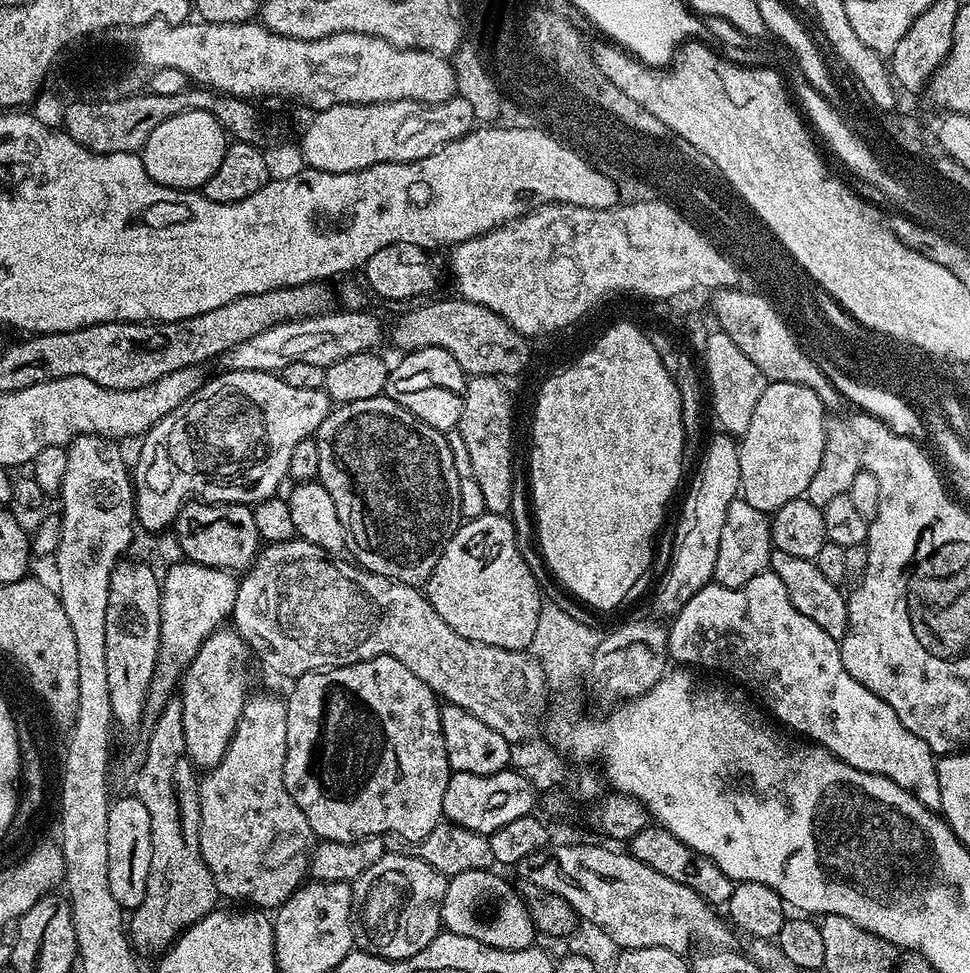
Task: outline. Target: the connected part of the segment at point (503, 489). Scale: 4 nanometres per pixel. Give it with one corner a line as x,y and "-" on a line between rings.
474,376
464,385
464,405
462,406
462,418
458,425
458,431
462,434
462,442
466,442
466,450
470,453
470,467
474,469
474,478
478,478
478,487
482,490
482,502
485,512
493,512
499,516
508,516
512,508
512,491
515,490
516,468
512,465
512,400
504,389
505,381
495,376

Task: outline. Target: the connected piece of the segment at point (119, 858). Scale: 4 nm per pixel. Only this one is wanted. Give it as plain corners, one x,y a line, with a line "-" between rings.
128,794
121,800
113,799
109,803
106,850
110,854
110,891
121,908
134,910
142,898
146,898
146,878
150,878
150,814
146,814
146,806
142,806
135,794

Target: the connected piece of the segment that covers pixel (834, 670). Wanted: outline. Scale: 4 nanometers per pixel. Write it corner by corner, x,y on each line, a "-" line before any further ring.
772,571
759,572
750,578
744,588
727,588
713,582
698,590
698,594
694,594
694,598
690,598
690,602
686,602
686,606
682,606
682,610
671,617
668,655
675,663
677,660
680,666
701,664
704,668
721,668
729,672
734,679
741,680
764,699
763,707
769,713
772,711
771,715
785,729
793,733
801,732
796,734
819,744
842,762
854,766
854,770
878,774
890,778
890,782
898,782
898,786
914,794
914,798
918,798
918,802
927,808
939,809
937,757
930,746
926,746
918,734
910,734
910,730
898,722
898,714
894,714
894,710
890,710
882,698
870,694
862,682
854,682
854,678
846,674
839,643
830,638
822,626
810,622
806,614
798,614
798,610
794,610
794,602
790,602
790,594
786,594
782,578

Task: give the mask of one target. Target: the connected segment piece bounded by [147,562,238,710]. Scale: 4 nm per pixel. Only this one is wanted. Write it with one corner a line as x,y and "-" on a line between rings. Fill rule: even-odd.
191,562
173,564
163,573
160,593
160,656
156,659
156,672
152,675
152,685
148,688
149,709
159,710
168,703
185,668
204,639
231,617
237,583
237,577
231,572

